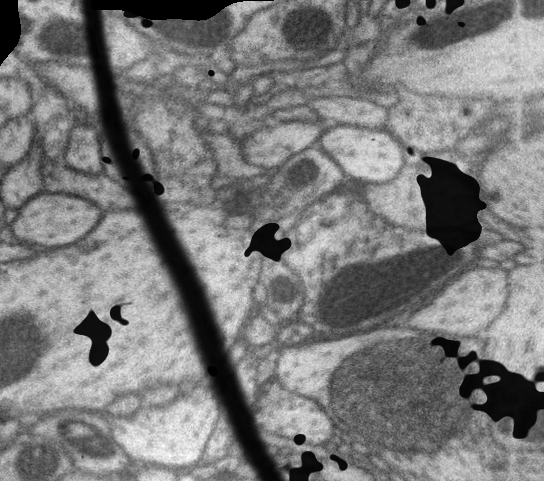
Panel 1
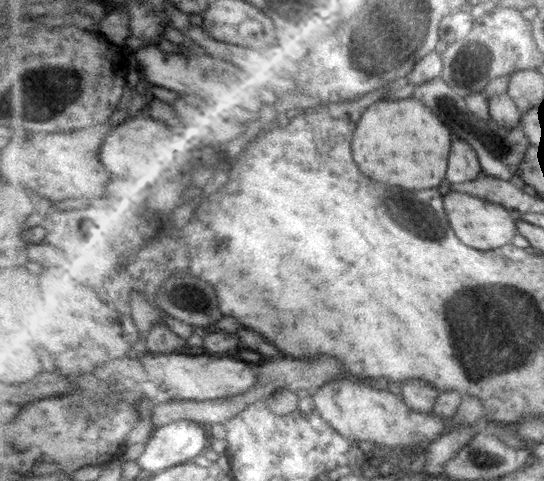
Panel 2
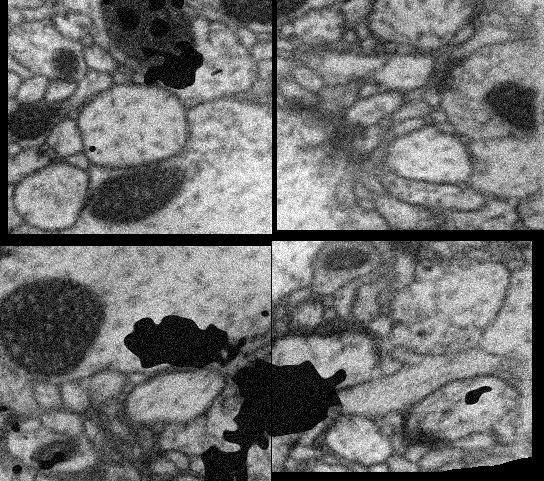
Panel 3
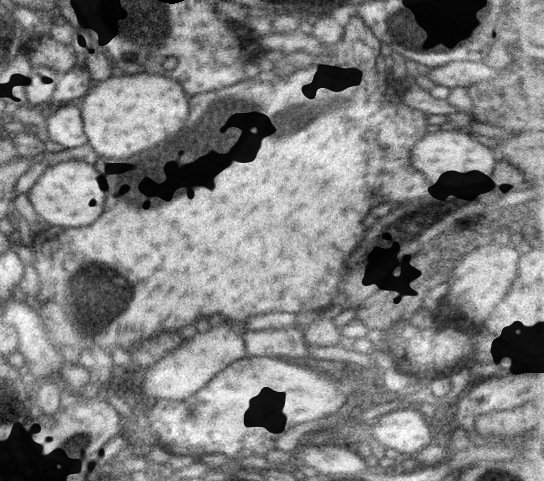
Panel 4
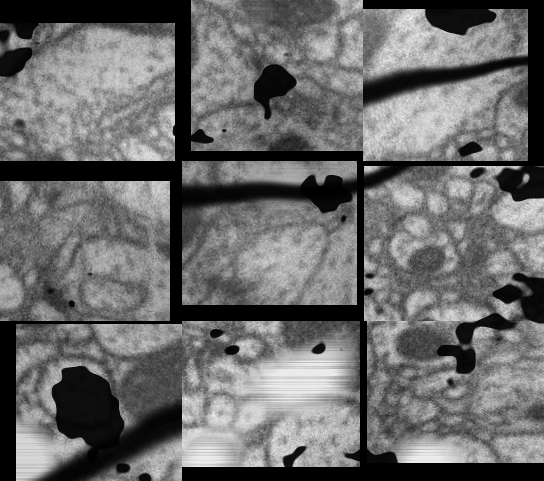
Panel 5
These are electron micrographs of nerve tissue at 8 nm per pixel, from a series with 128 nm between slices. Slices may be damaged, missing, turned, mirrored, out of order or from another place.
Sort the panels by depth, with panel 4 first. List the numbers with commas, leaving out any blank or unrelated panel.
4, 5, 3, 2, 1

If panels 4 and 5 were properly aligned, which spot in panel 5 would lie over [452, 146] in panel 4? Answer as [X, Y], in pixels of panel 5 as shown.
[467, 450]

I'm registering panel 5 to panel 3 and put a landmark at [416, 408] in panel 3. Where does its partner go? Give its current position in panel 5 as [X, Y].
[45, 263]

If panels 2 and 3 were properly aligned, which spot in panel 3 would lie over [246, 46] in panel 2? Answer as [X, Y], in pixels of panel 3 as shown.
[314, 44]

